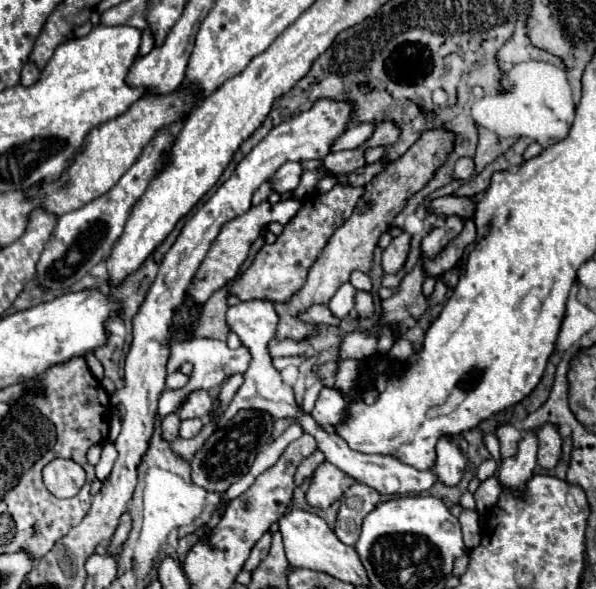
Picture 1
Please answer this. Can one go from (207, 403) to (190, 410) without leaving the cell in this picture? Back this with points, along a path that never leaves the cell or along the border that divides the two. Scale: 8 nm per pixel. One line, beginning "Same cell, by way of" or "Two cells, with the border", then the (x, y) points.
Same cell, by way of (190, 409)

